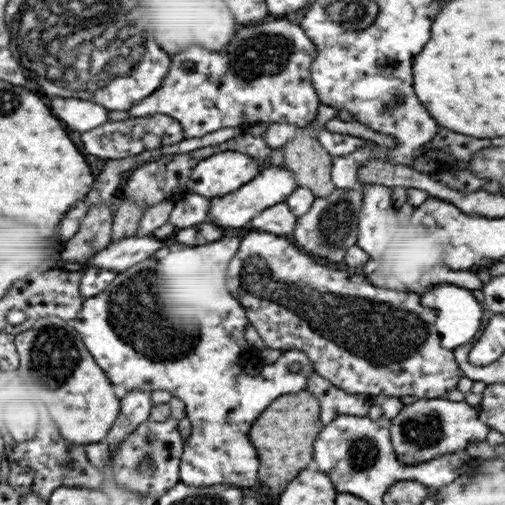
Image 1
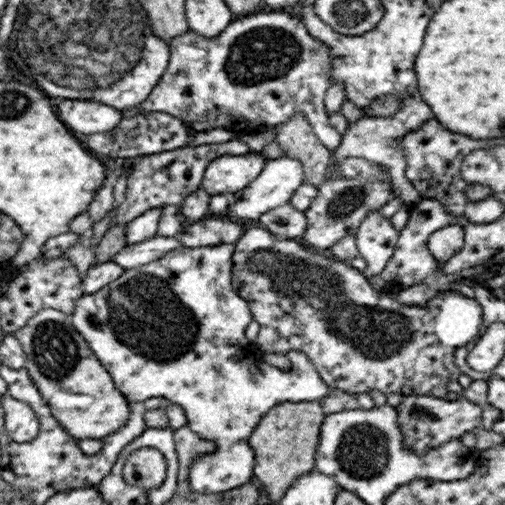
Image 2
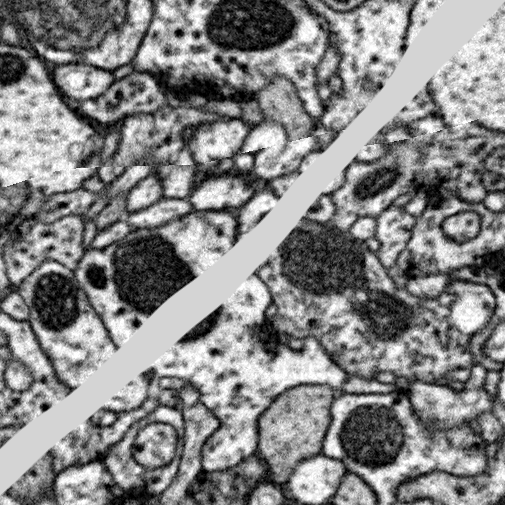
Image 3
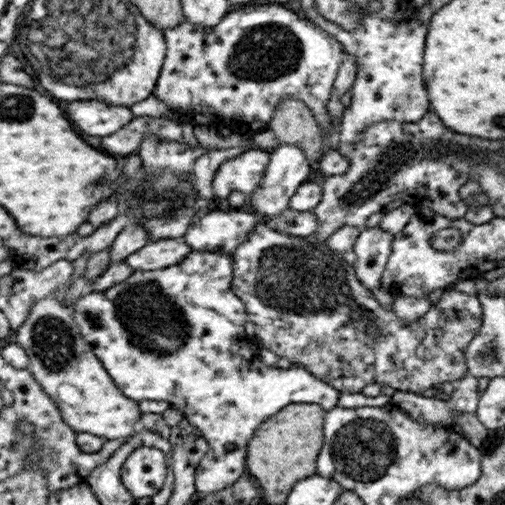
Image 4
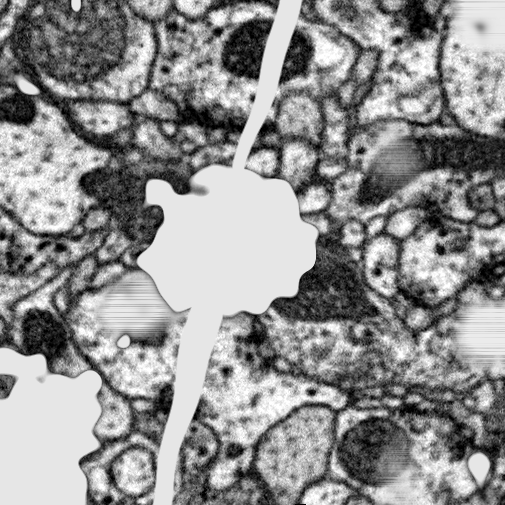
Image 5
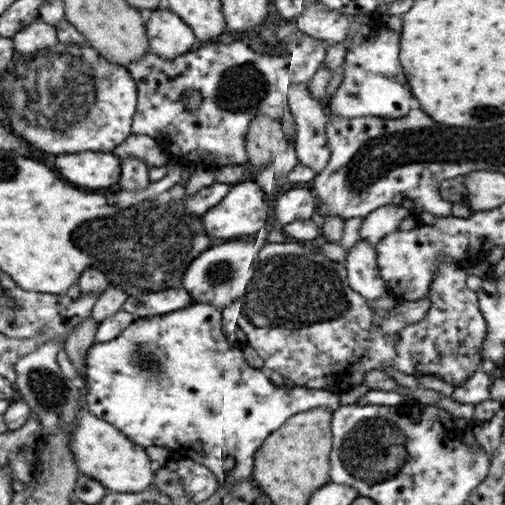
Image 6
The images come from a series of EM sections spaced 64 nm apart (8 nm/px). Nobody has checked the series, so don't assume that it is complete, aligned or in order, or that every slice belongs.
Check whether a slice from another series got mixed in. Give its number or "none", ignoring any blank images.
none

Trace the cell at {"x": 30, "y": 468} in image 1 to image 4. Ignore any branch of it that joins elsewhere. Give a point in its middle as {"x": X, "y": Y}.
{"x": 53, "y": 441}

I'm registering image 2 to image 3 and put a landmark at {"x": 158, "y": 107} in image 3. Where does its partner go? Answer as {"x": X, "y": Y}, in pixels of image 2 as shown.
{"x": 176, "y": 144}

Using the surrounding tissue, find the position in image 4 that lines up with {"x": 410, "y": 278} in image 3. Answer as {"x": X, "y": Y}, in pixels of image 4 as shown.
{"x": 395, "y": 293}

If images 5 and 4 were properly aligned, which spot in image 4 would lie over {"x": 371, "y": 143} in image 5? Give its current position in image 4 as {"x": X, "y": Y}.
{"x": 362, "y": 141}

